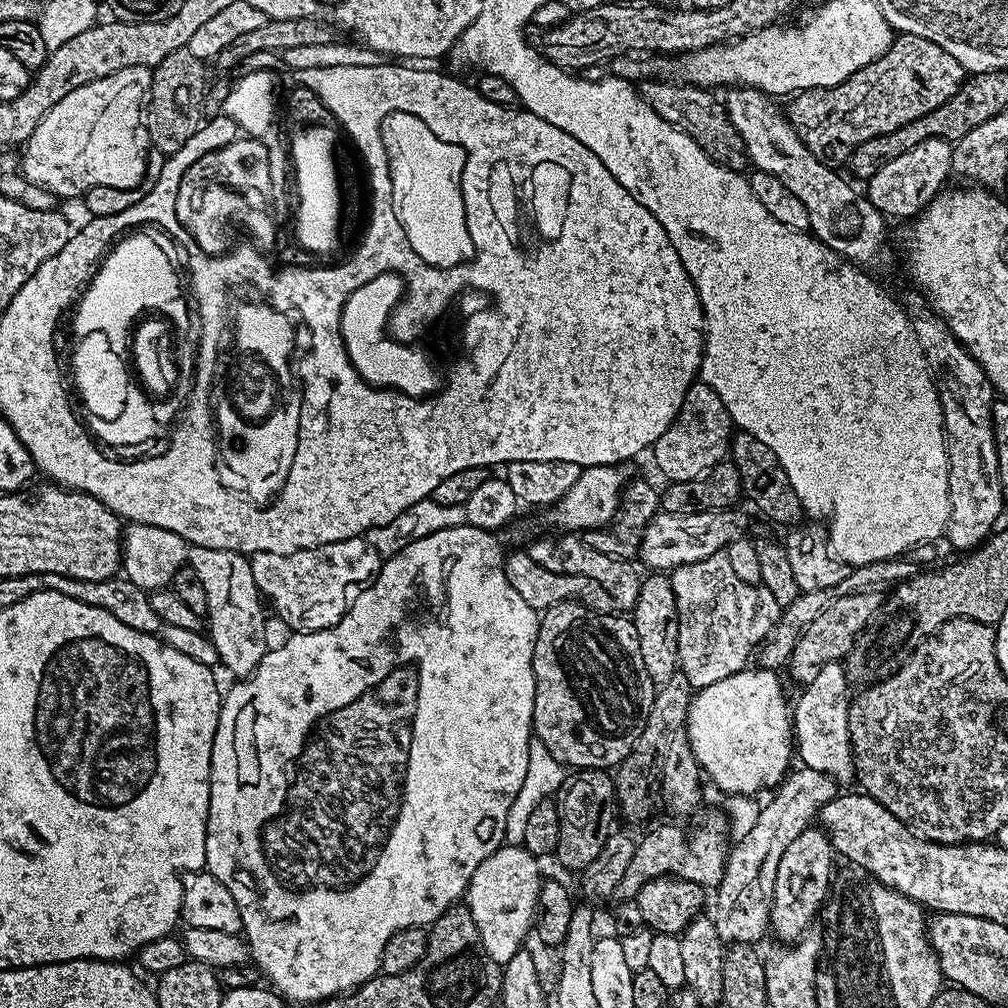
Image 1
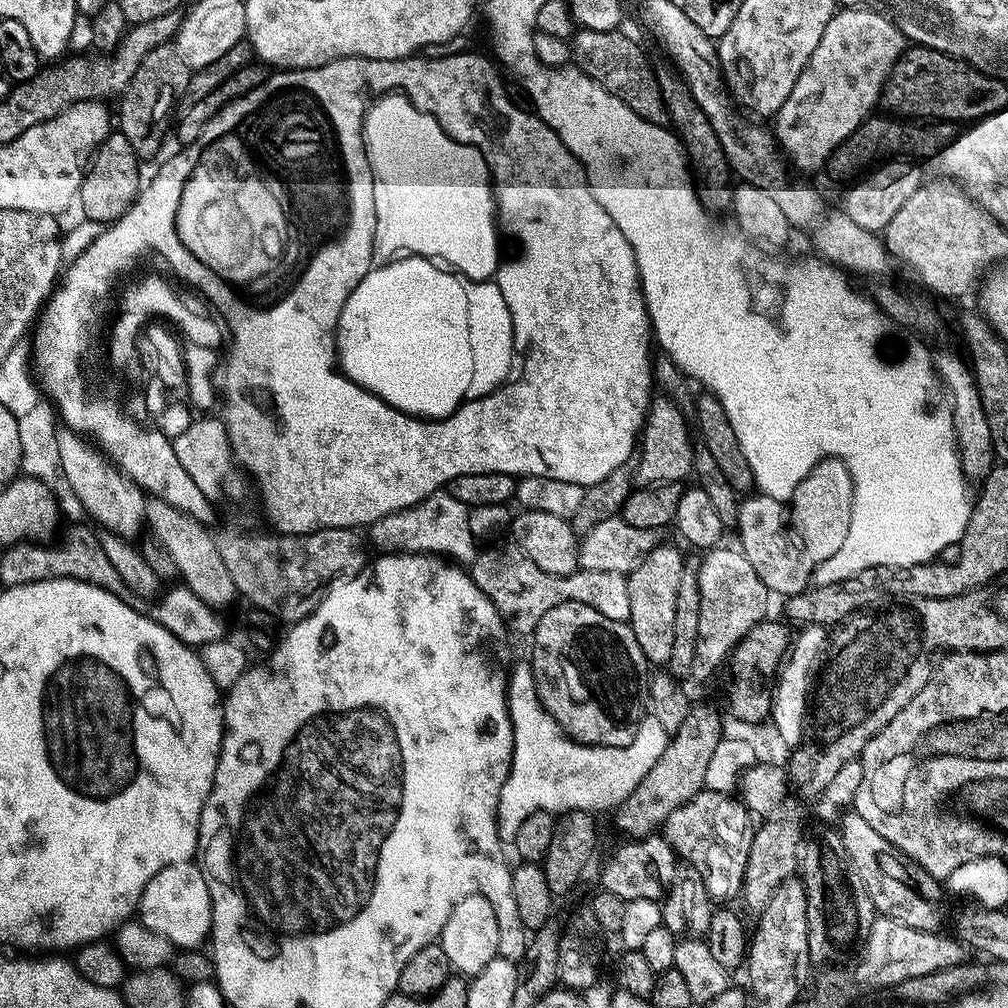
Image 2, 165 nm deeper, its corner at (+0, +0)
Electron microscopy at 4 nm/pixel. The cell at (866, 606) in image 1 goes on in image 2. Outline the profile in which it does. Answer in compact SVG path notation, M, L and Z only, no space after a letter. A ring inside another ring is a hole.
M771 618L759 620L741 638L740 643L732 649L730 655L730 664L732 662L732 685L728 688L728 704L732 707L730 708L731 715L737 716L738 719L746 723L759 724L769 715L772 707L772 697L768 694L760 696L759 690L756 689L756 675L761 672L762 675L770 675L769 677L771 677L777 671L782 657L789 651L790 632L788 636L787 628L789 625L787 623L784 624L779 624L778 621L771 620Z

